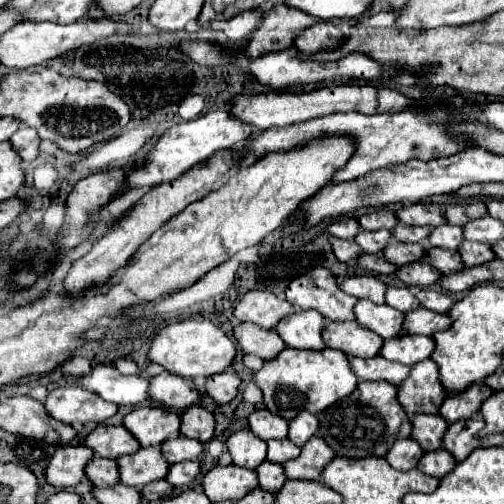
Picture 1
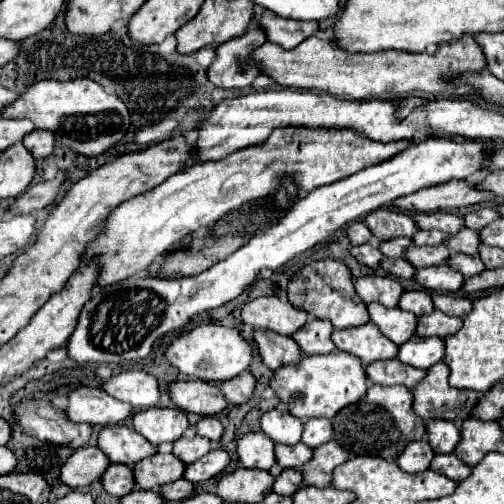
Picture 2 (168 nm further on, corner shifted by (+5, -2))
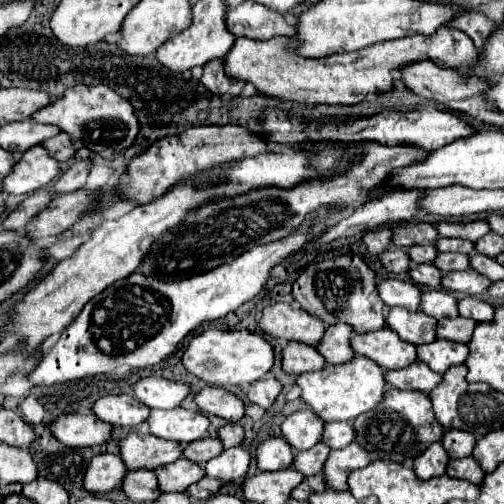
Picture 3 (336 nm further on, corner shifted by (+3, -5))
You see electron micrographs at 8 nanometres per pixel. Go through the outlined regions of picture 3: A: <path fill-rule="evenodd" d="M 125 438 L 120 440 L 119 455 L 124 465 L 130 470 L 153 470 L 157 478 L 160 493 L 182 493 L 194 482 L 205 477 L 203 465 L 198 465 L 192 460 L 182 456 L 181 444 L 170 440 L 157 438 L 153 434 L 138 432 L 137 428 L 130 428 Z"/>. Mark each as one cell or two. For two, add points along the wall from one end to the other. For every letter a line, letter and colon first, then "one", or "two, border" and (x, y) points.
A: two, border (181, 457), (169, 463), (163, 463), (154, 470)

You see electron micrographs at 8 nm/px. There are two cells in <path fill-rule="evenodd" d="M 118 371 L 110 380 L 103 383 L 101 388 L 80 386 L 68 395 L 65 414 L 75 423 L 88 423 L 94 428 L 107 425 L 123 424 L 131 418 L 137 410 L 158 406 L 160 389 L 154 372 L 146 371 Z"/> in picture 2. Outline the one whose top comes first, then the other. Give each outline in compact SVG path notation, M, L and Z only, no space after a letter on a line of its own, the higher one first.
M118 371L110 380L103 383L101 388L112 397L132 405L137 410L158 406L160 389L154 372Z
M80 386L69 393L65 414L75 423L88 423L94 428L123 424L136 412L132 405L119 401L102 388Z

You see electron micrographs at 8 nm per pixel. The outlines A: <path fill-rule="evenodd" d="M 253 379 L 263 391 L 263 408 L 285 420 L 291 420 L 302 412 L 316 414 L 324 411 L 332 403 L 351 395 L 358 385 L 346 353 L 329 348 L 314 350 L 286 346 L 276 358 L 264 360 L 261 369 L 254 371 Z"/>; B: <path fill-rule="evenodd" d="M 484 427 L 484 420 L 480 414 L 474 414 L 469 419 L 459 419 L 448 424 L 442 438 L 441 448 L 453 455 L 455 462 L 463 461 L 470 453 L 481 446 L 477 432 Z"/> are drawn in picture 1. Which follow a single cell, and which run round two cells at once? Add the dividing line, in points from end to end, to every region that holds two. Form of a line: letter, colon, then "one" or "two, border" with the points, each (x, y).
A: one
B: one

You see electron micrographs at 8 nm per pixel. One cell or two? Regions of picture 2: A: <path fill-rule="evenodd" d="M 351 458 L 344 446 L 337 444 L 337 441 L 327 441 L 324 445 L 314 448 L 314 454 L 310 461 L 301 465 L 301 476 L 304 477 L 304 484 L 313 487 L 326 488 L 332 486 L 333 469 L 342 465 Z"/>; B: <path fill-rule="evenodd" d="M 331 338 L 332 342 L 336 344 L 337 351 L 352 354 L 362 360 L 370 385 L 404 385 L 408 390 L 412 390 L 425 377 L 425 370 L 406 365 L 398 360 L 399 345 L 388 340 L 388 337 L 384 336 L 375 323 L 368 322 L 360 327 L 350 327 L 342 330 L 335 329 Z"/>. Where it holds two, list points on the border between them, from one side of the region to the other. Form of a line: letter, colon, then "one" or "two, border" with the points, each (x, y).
A: one
B: two, border (396, 358), (375, 360), (365, 366)

